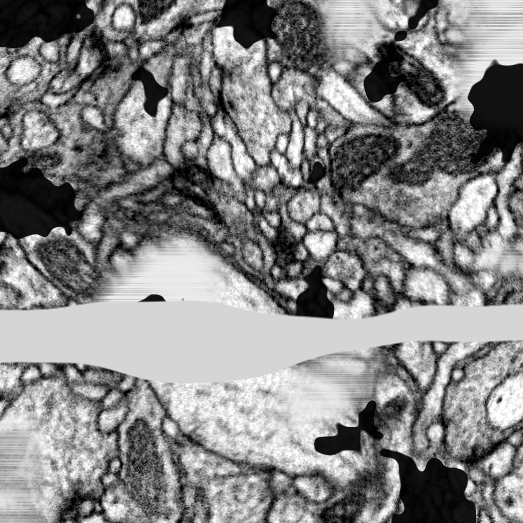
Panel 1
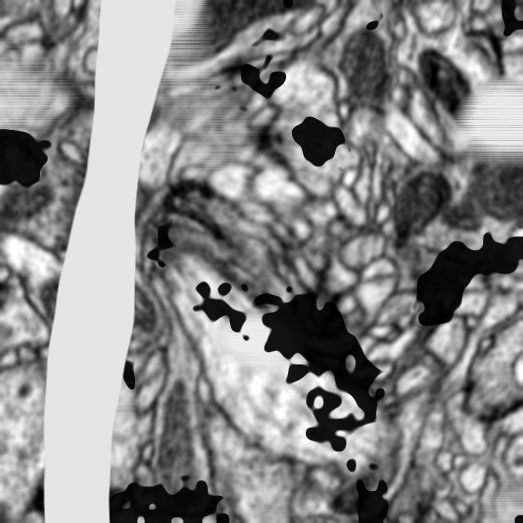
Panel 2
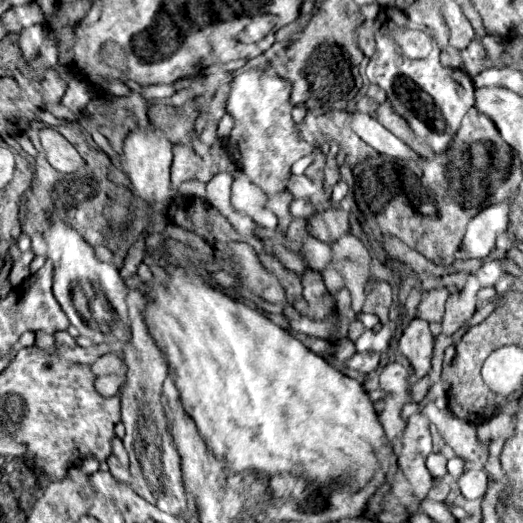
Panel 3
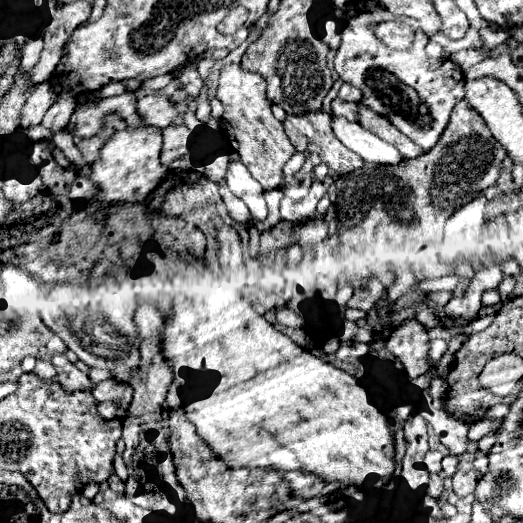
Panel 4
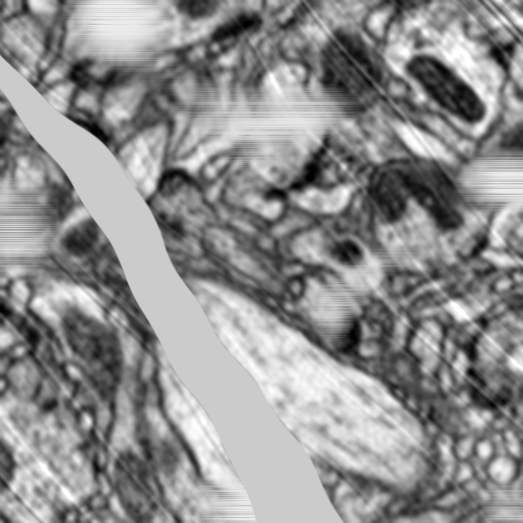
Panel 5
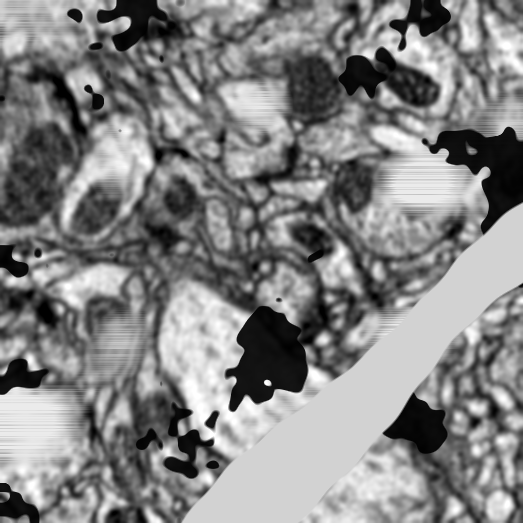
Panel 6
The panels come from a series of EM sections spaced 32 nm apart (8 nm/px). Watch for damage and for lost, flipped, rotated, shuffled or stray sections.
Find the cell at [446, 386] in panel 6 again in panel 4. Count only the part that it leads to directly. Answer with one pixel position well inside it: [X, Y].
[453, 433]

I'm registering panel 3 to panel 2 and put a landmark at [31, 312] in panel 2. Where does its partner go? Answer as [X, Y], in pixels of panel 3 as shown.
[51, 301]

